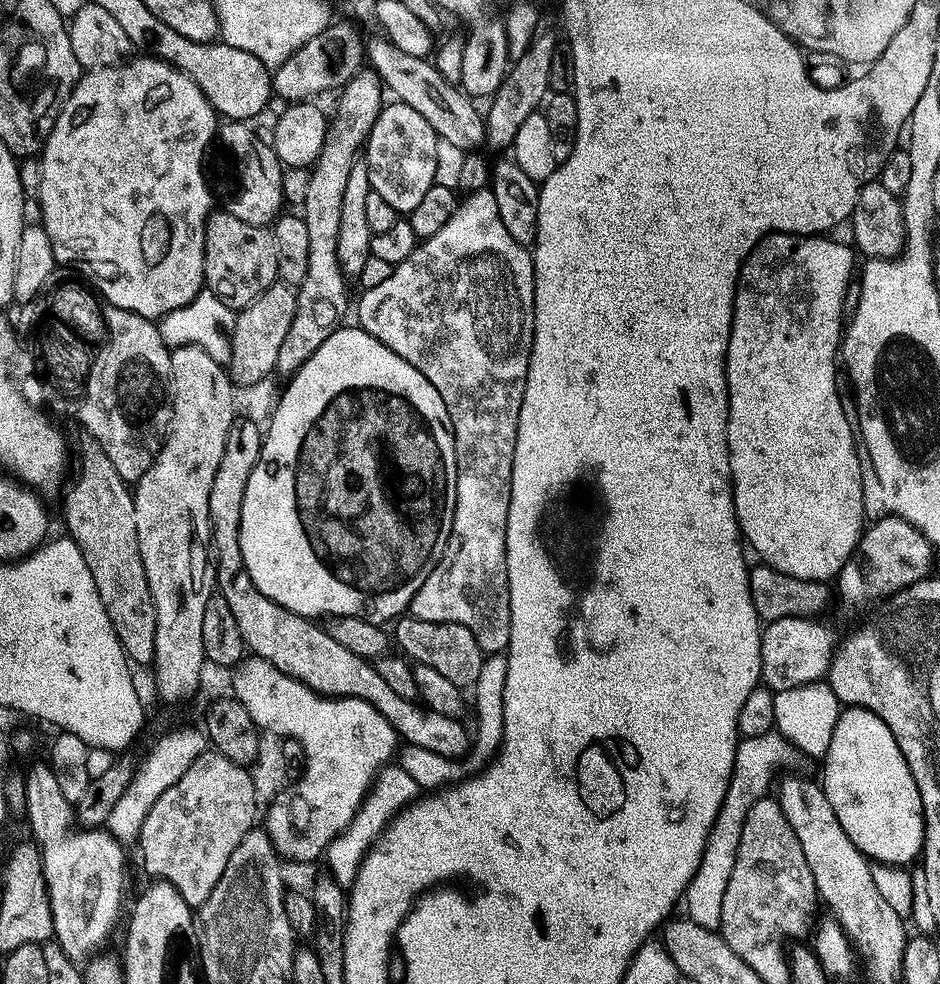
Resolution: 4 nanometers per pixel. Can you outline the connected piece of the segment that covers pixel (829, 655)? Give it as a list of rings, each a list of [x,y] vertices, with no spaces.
[[[786,618],[763,629],[762,666],[763,683],[773,693],[794,690],[798,686],[819,684],[825,679],[838,647],[838,636],[816,618]]]

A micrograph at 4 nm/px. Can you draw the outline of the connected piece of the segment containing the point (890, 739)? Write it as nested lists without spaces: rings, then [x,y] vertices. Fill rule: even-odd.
[[[845,707],[840,713],[840,721],[830,742],[830,750],[828,755],[823,757],[822,764],[824,764],[822,787],[826,798],[830,800],[842,829],[869,861],[900,866],[905,863],[903,860],[921,859],[924,851],[922,794],[918,790],[918,782],[914,782],[914,774],[894,734],[890,734],[890,726],[886,726],[882,718],[866,711],[865,708]]]

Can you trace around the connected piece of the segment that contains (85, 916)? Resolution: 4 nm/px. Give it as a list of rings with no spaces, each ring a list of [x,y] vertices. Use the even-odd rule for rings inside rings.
[[[51,763],[36,764],[26,773],[27,788],[25,802],[27,804],[26,817],[32,827],[35,843],[44,858],[44,877],[48,883],[48,897],[54,914],[54,940],[61,950],[69,956],[77,966],[91,961],[102,948],[108,944],[108,939],[116,932],[116,927],[121,927],[122,917],[126,912],[124,899],[128,896],[127,886],[127,858],[120,856],[116,860],[118,845],[111,832],[107,830],[72,830],[74,824],[74,805],[62,794],[58,787],[58,778],[54,778]]]

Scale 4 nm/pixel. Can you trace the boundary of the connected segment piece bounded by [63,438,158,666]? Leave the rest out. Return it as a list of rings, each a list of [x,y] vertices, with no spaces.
[[[88,438],[85,442],[84,457],[80,460],[80,473],[73,480],[71,477],[63,496],[64,520],[68,523],[67,535],[76,541],[76,545],[82,550],[86,566],[90,566],[90,574],[94,574],[98,594],[106,606],[106,614],[110,614],[110,622],[116,628],[116,637],[122,642],[124,653],[133,665],[151,665],[156,658],[154,634],[158,634],[158,618],[154,598],[150,594],[150,582],[146,578],[146,566],[142,566],[136,497],[128,481],[122,479],[118,470],[114,470],[114,462],[110,462],[110,458],[100,449],[95,439]]]

